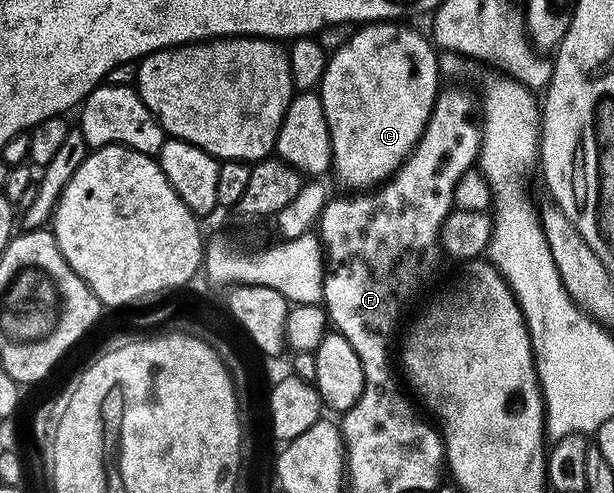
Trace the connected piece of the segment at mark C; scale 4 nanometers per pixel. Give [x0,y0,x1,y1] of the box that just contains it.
[318,22,442,190]

